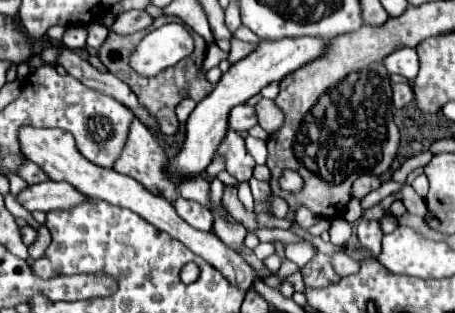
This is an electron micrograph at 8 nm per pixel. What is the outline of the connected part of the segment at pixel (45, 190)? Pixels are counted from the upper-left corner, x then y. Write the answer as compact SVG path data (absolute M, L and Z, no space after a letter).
M45 181L27 187L17 195L17 201L27 211L69 211L85 201L91 201L87 195L79 193L69 183L57 183L57 181Z

